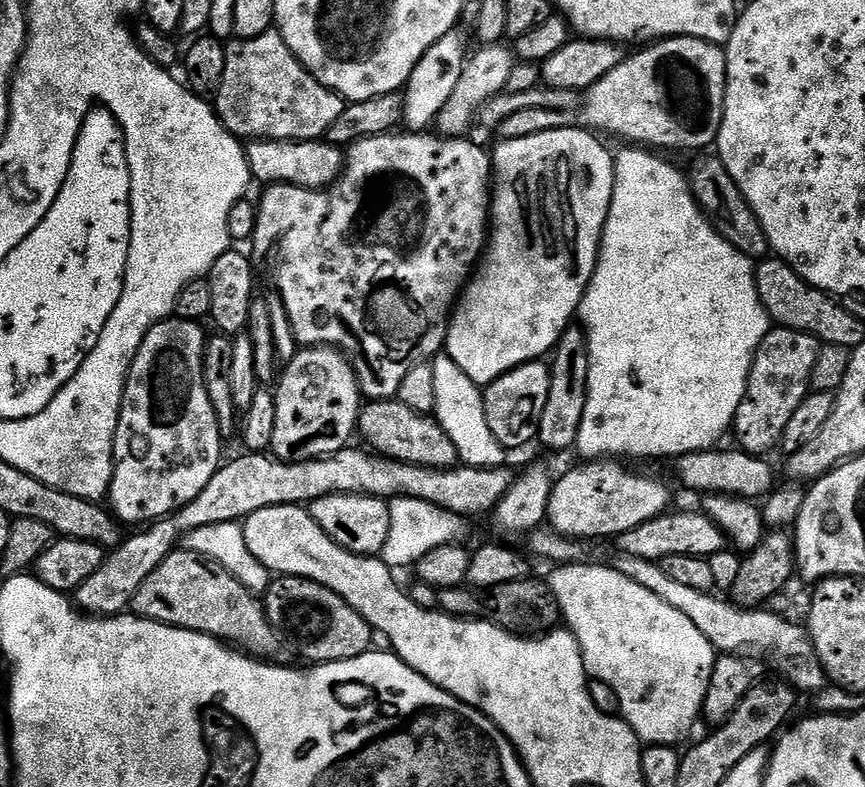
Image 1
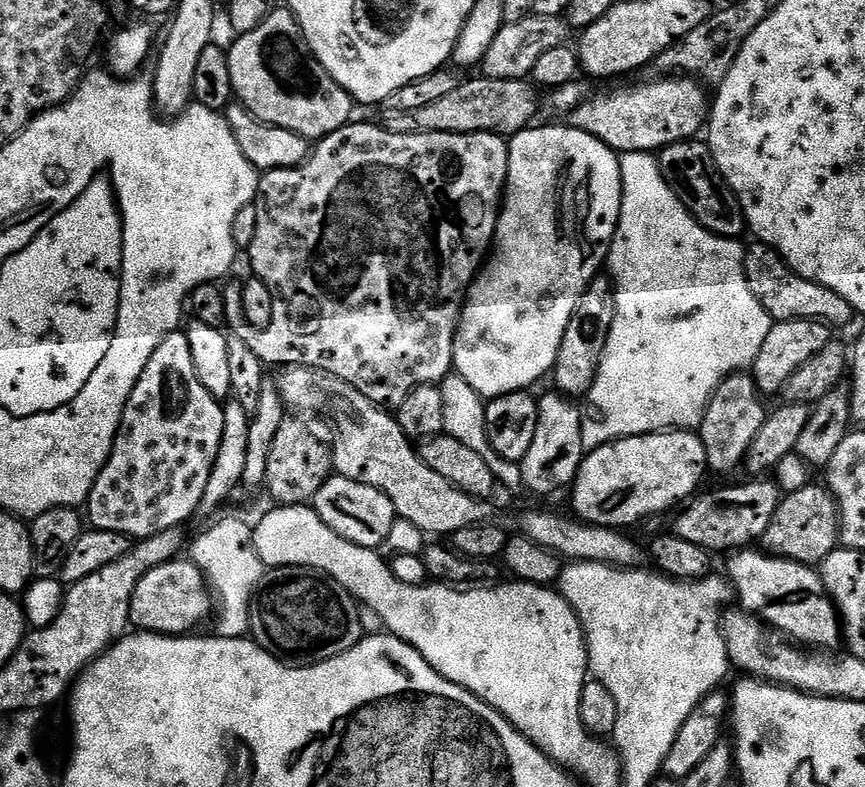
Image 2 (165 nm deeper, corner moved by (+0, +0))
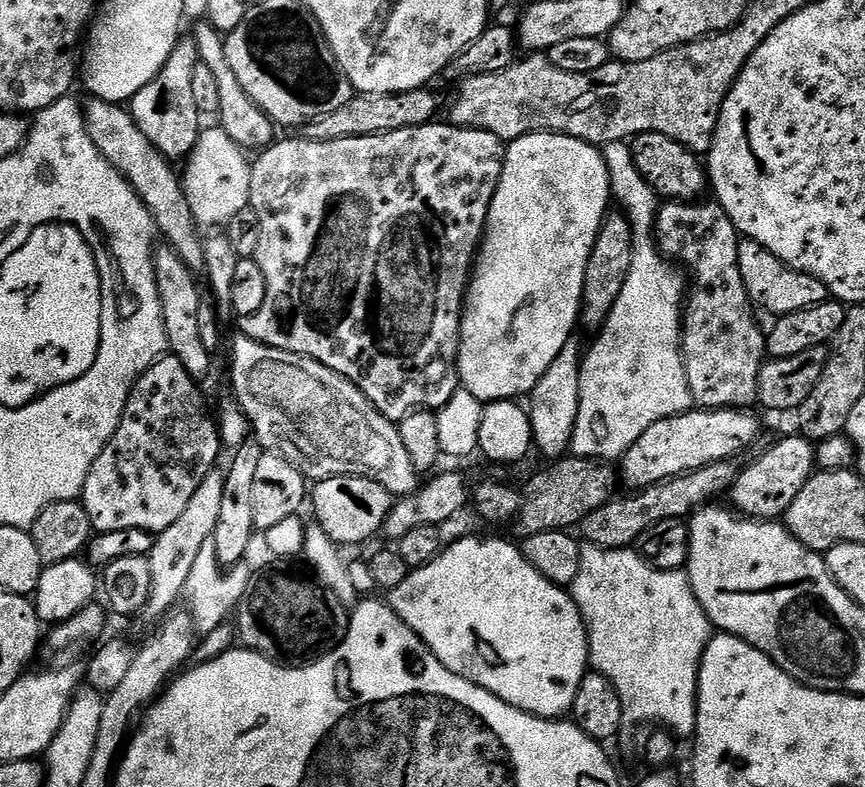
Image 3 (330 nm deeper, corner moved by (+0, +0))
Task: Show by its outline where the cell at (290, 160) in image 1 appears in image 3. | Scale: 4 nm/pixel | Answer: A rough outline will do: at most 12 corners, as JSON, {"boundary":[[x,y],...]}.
{"boundary":[[201,22],[190,36],[218,78],[219,128],[238,147],[263,150],[277,125],[244,93],[225,37]]}

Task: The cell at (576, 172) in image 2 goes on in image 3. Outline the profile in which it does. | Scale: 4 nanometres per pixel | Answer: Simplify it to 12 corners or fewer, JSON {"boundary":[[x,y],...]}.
{"boundary":[[511,141],[460,317],[460,383],[531,393],[580,319],[601,149]]}

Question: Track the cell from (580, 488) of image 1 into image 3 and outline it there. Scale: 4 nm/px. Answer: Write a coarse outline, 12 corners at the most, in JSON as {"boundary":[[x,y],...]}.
{"boundary":[[740,410],[654,422],[618,464],[639,490],[739,457],[760,436]]}

